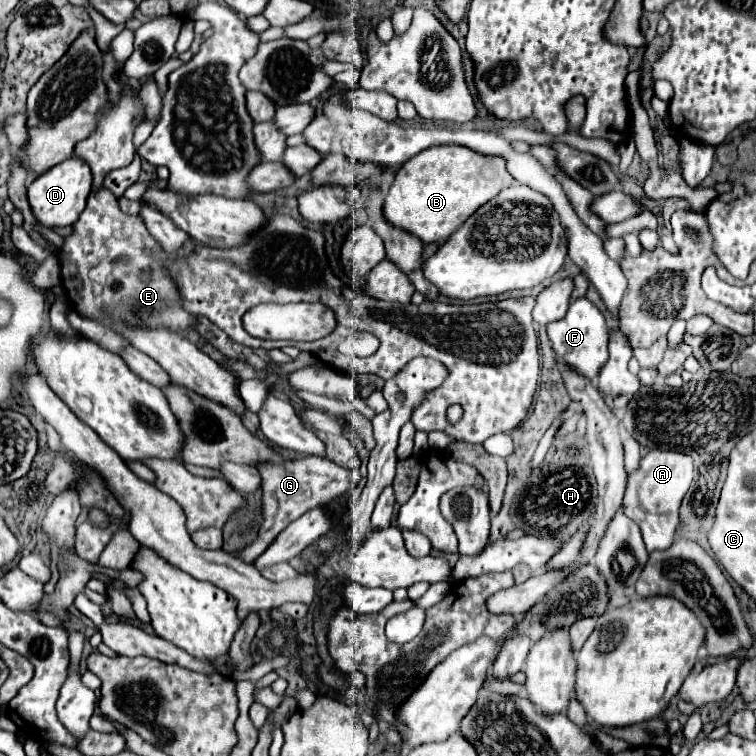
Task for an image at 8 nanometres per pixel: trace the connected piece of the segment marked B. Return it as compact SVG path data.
M459 145L429 147L403 163L399 173L395 173L395 181L383 203L383 217L393 227L419 237L425 245L439 245L487 199L493 199L511 183L515 183L515 179L509 177L509 171L499 157L475 155L475 151Z

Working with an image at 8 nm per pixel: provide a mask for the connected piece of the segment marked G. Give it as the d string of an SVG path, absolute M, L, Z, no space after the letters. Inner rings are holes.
M303 457L303 459L291 459L291 461L285 461L281 465L269 465L269 463L257 465L257 469L259 469L259 473L263 477L265 521L263 521L263 525L259 529L257 539L237 553L237 557L243 563L251 565L275 541L279 531L283 531L299 515L303 515L311 507L331 503L337 497L343 497L343 495L351 493L361 481L361 473L359 471L343 469L343 467L339 467L333 461L323 459L323 457Z

